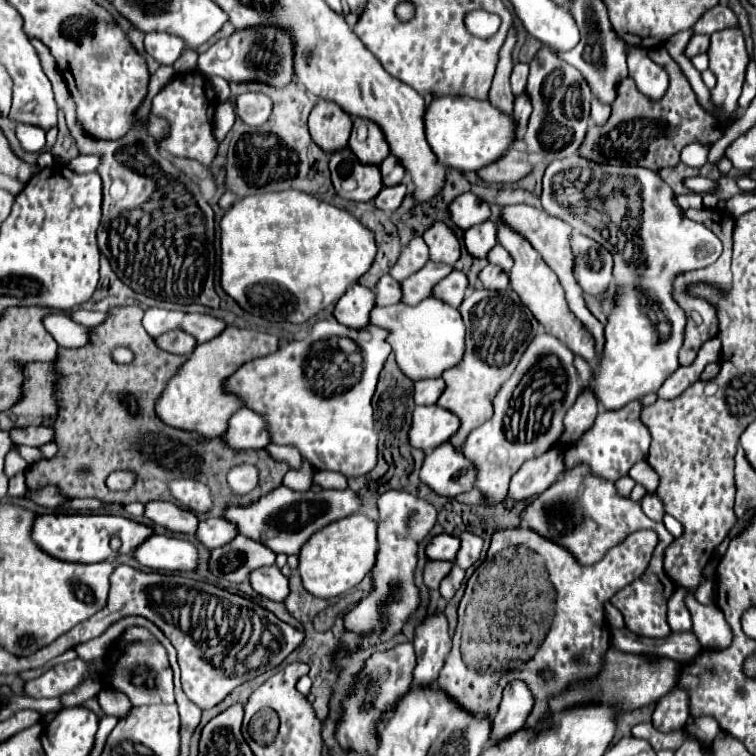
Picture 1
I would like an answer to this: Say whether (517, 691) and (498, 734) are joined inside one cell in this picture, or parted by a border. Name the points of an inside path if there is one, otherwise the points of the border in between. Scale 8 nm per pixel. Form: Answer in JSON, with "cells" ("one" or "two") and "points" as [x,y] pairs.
{"cells":"one","points":[[505,727]]}

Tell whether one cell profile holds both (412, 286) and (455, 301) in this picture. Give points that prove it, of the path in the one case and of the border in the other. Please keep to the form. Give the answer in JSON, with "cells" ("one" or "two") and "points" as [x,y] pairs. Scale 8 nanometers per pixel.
{"cells":"two","points":[[432,296],[433,287],[454,270]]}

